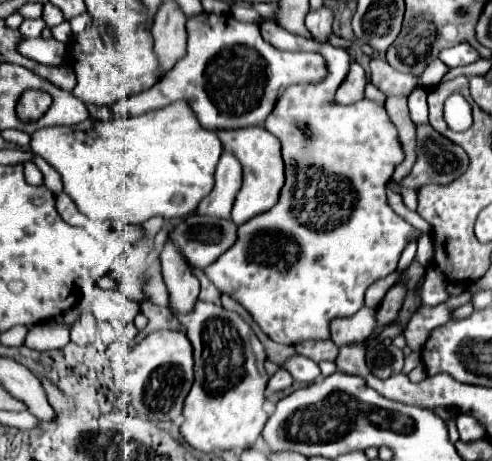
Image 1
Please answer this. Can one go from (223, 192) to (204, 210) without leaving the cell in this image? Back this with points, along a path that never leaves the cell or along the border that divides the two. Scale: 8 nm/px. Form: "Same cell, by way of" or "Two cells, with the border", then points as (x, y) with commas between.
Same cell, by way of (208, 211)

